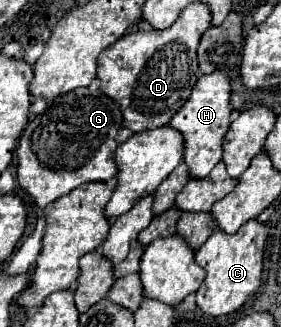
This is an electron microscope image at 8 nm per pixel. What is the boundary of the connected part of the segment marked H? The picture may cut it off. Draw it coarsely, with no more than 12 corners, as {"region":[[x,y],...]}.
{"region":[[198,78],[170,120],[186,142],[192,178],[222,160],[230,80]]}

